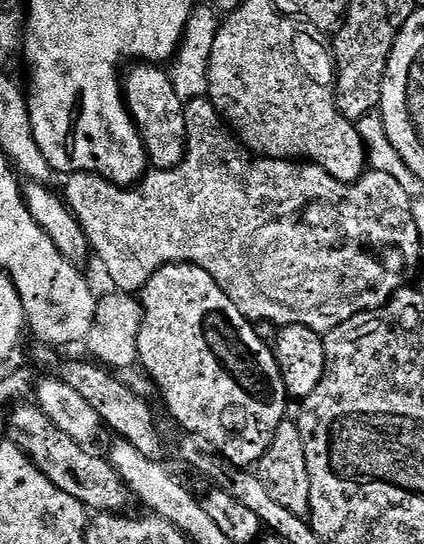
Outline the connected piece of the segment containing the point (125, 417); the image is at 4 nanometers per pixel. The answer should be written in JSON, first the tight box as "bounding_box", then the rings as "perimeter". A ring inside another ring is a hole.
{"bounding_box":[59,360,165,463],"perimeter":[[[77,360],[65,363],[59,371],[59,377],[83,400],[88,401],[104,425],[108,429],[113,428],[125,438],[143,459],[149,461],[147,463],[160,463],[159,460],[164,456],[165,450],[152,408],[131,389],[113,378],[115,376],[110,371],[96,363],[87,362]]]}

